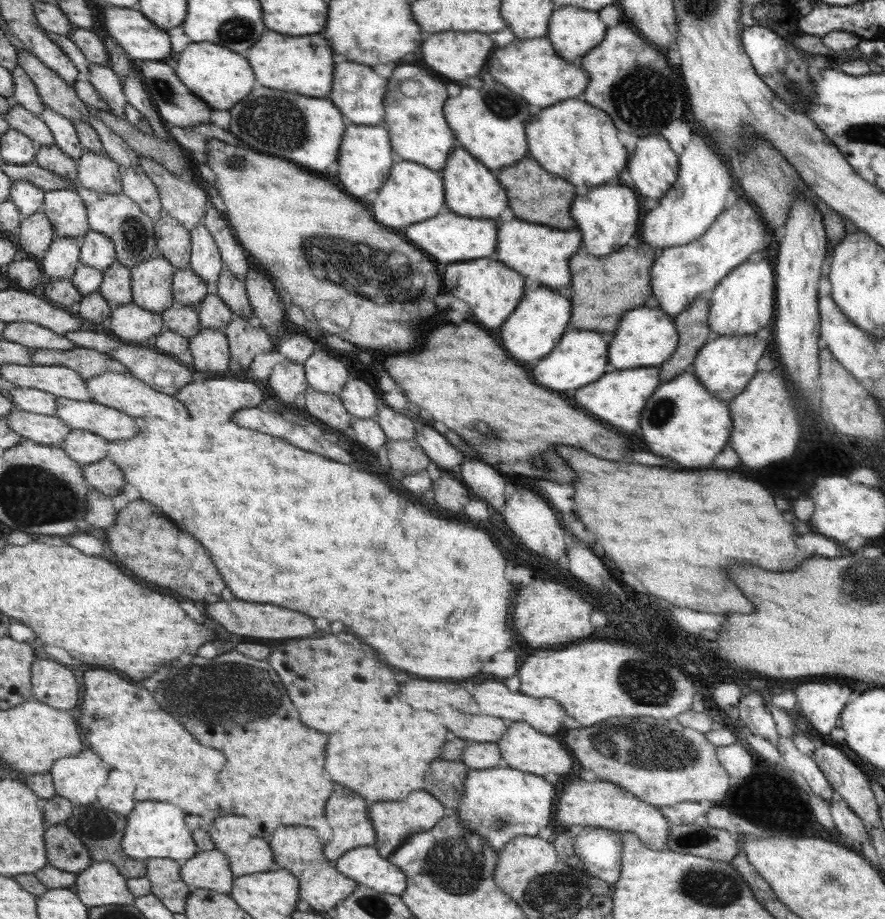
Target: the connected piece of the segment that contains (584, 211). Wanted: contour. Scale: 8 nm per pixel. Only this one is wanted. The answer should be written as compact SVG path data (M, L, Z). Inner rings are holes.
M606 185L598 186L586 192L584 196L574 198L574 220L578 222L578 230L582 230L582 246L588 254L594 256L606 256L621 246L624 246L636 232L638 232L638 224L640 224L640 204L636 198L636 192L632 188L626 188L625 185Z

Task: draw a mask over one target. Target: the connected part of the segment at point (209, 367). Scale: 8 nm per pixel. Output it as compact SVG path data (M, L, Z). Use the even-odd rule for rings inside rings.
M202 328L197 336L188 339L189 349L194 360L190 367L198 372L224 372L230 368L229 340L223 330L216 328Z

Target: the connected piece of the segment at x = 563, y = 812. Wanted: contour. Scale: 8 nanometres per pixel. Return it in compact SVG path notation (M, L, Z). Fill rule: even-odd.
M572 778L558 793L557 812L554 823L565 828L571 826L595 827L616 833L631 833L639 836L646 846L654 850L664 850L666 839L670 835L668 819L661 813L659 807L642 802L630 791L620 788L613 782L584 782L583 779Z

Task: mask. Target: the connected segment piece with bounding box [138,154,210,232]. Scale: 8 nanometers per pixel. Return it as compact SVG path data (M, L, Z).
M138 156L140 167L158 189L161 208L166 215L177 219L189 232L203 224L210 194L194 182L180 181L176 173L166 170L155 160Z

